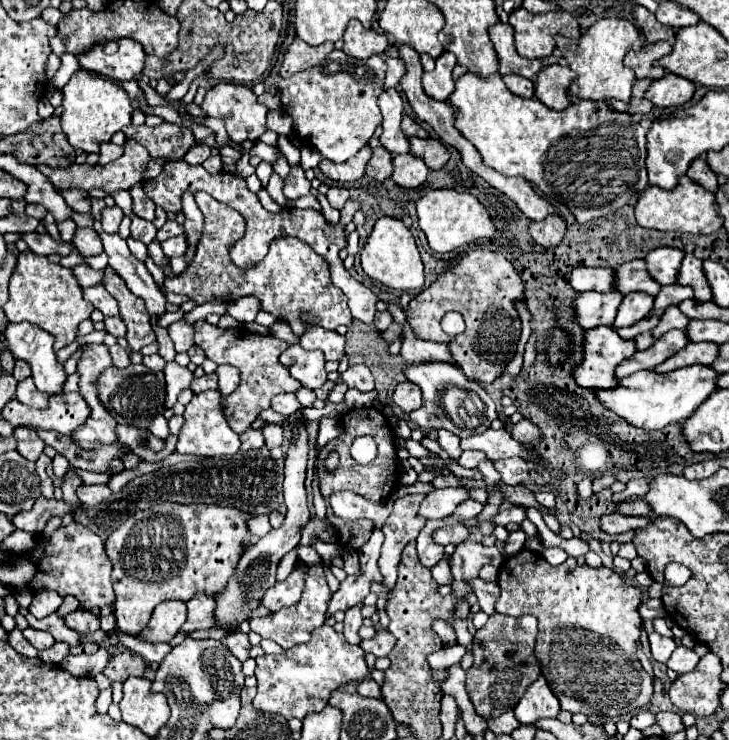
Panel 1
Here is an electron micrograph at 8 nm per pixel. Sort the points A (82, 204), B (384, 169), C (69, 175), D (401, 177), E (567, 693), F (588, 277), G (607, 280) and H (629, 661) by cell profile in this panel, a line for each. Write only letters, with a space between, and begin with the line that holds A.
A
B
C
D
E H
F G

